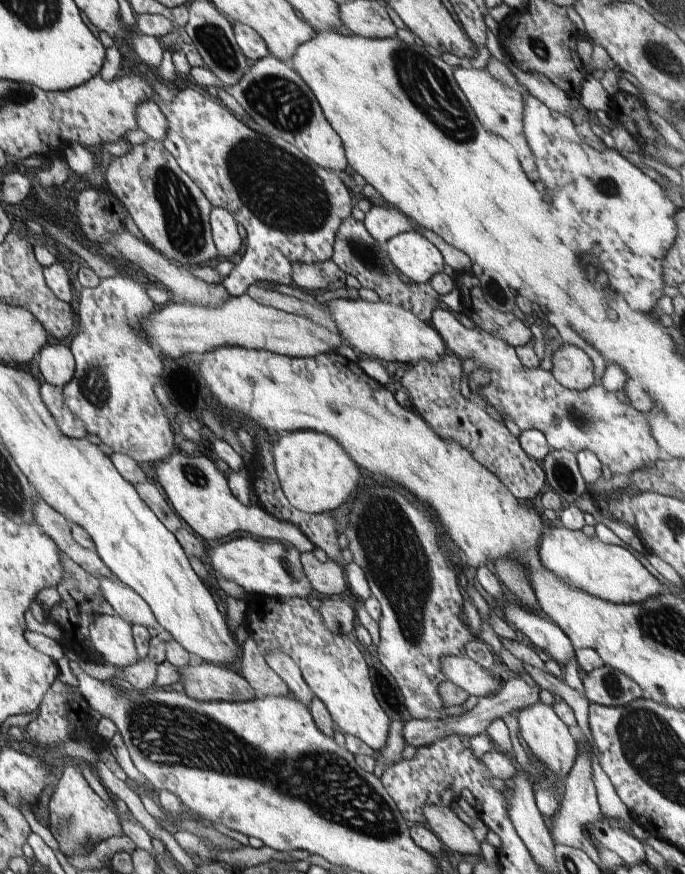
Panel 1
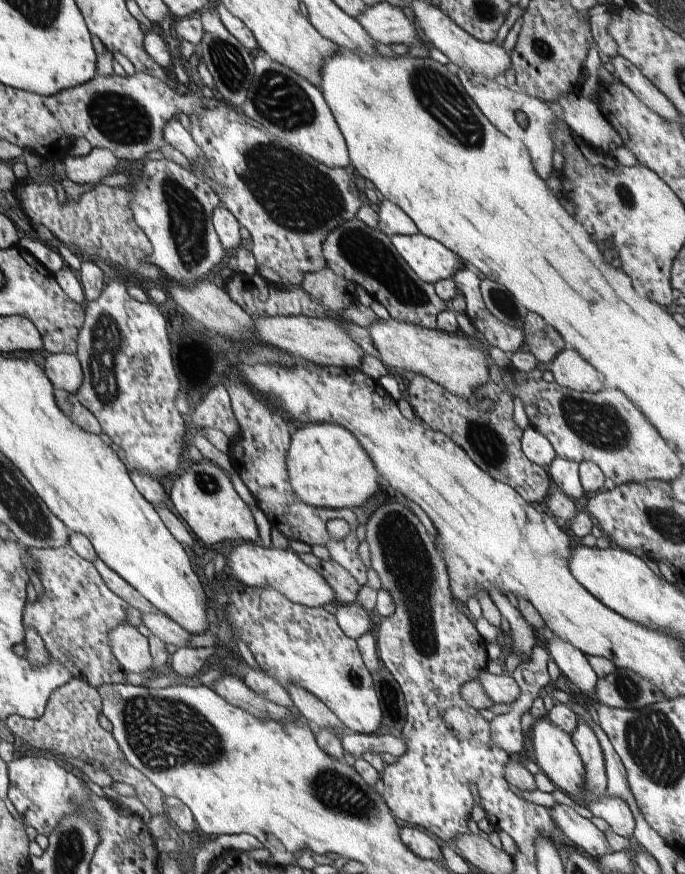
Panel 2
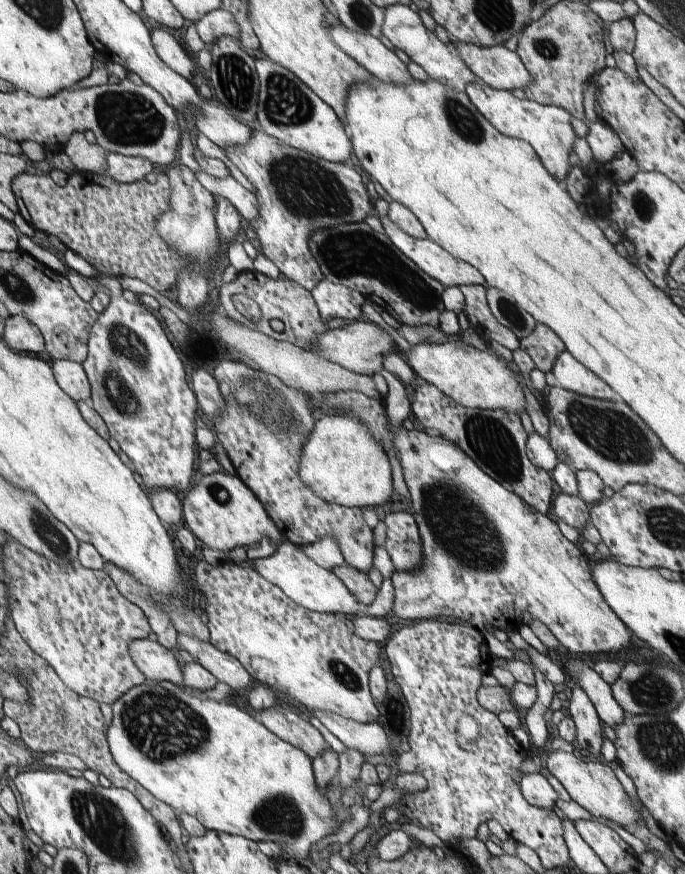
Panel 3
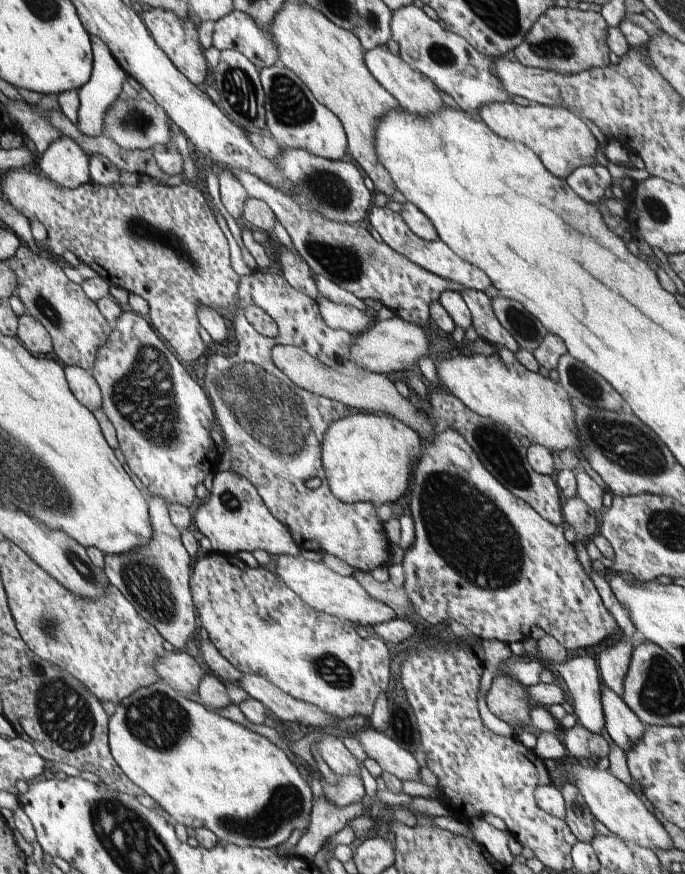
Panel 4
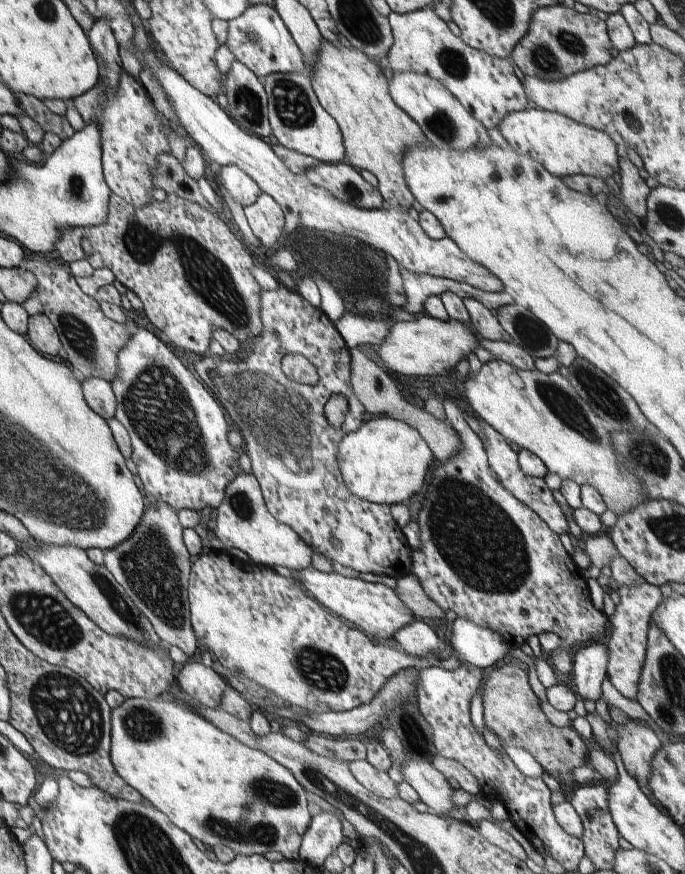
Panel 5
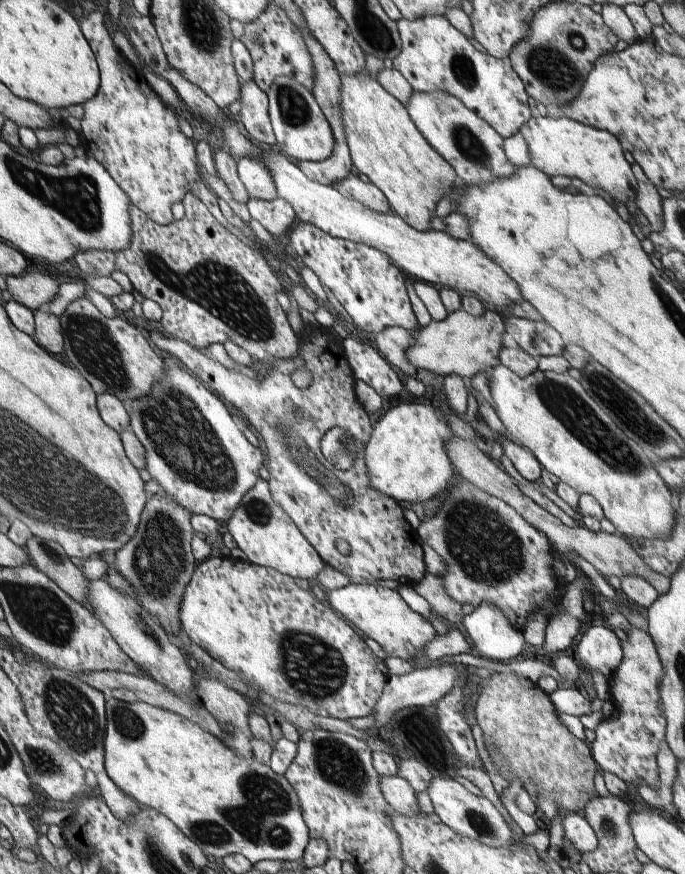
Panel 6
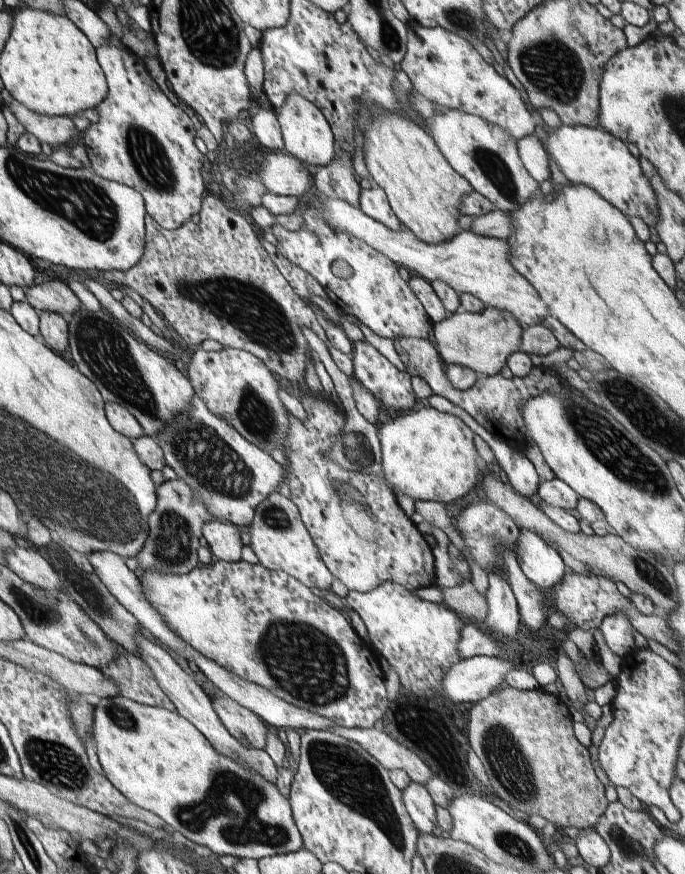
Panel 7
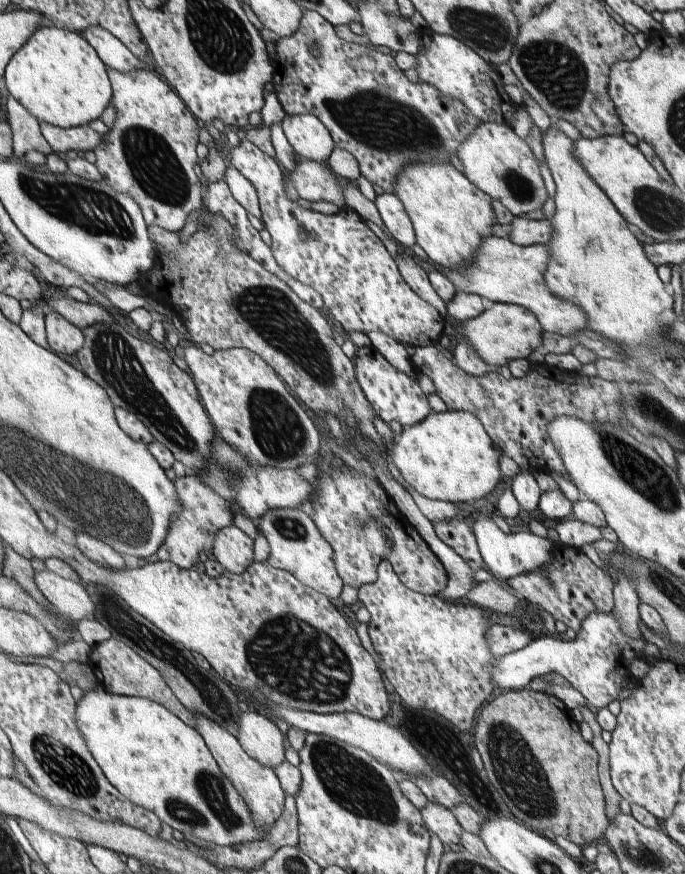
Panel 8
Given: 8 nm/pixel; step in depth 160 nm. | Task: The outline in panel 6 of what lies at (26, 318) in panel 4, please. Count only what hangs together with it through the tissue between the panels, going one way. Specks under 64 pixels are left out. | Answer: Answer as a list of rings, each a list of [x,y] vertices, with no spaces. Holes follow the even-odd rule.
[[[46,309],[33,312],[34,335],[36,342],[50,354],[60,354],[65,351],[65,336],[61,330],[61,320]]]

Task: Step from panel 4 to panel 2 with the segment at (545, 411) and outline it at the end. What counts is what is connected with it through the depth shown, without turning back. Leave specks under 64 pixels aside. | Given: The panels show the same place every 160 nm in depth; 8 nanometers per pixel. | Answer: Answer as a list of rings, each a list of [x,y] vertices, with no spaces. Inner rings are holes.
[[[377,318],[368,327],[368,334],[378,350],[378,359],[389,370],[406,369],[422,374],[446,388],[448,392],[466,398],[472,406],[484,405],[484,386],[490,380],[486,354],[470,344],[470,338],[462,333],[447,334],[439,329],[429,330],[418,324],[398,322],[394,318]]]

